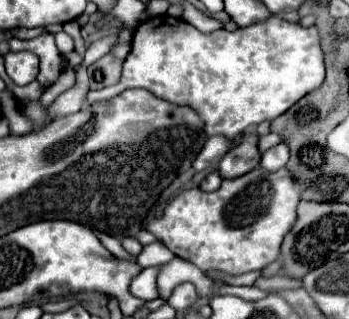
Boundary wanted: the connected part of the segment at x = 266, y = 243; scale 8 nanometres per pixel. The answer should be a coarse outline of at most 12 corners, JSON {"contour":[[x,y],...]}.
{"contour":[[283,167],[181,191],[145,225],[201,271],[279,257],[303,185]]}

